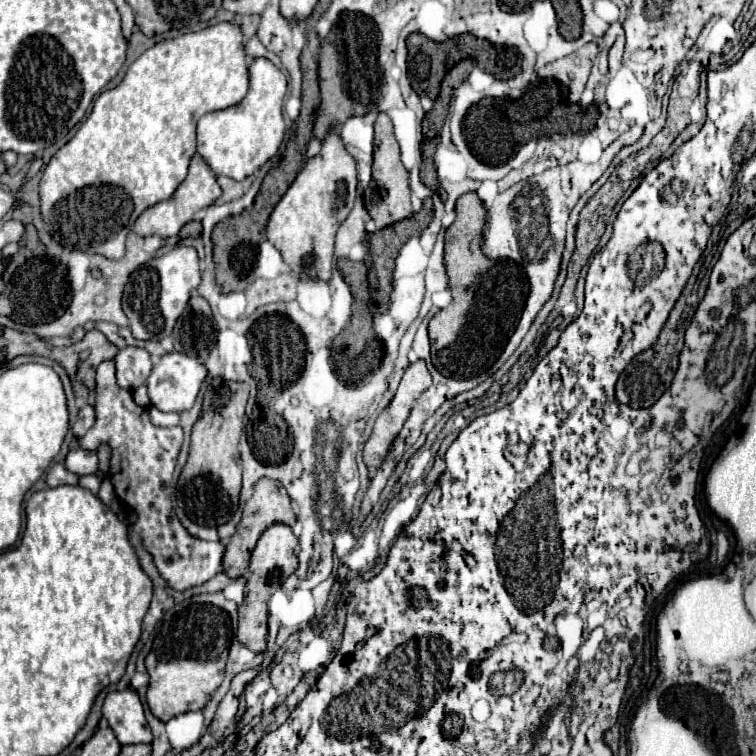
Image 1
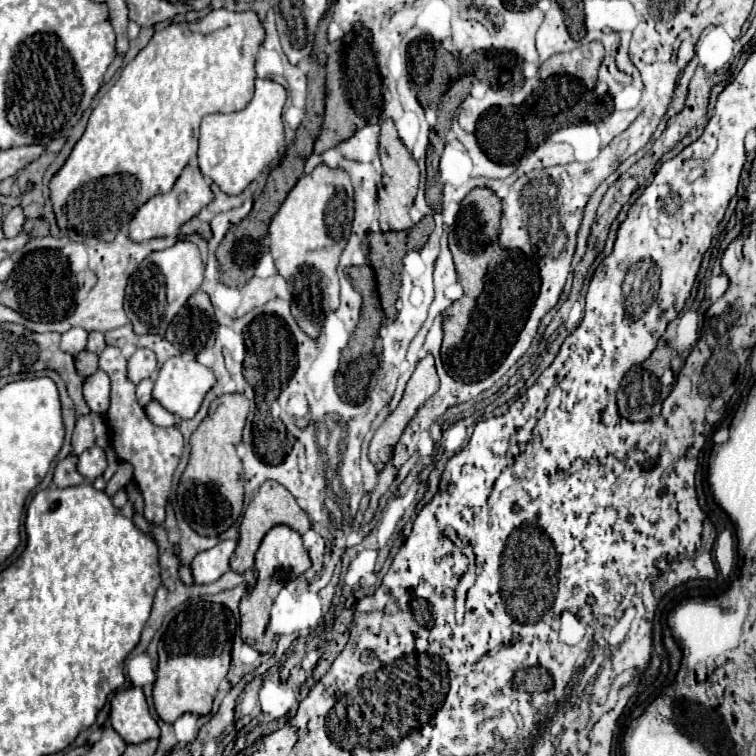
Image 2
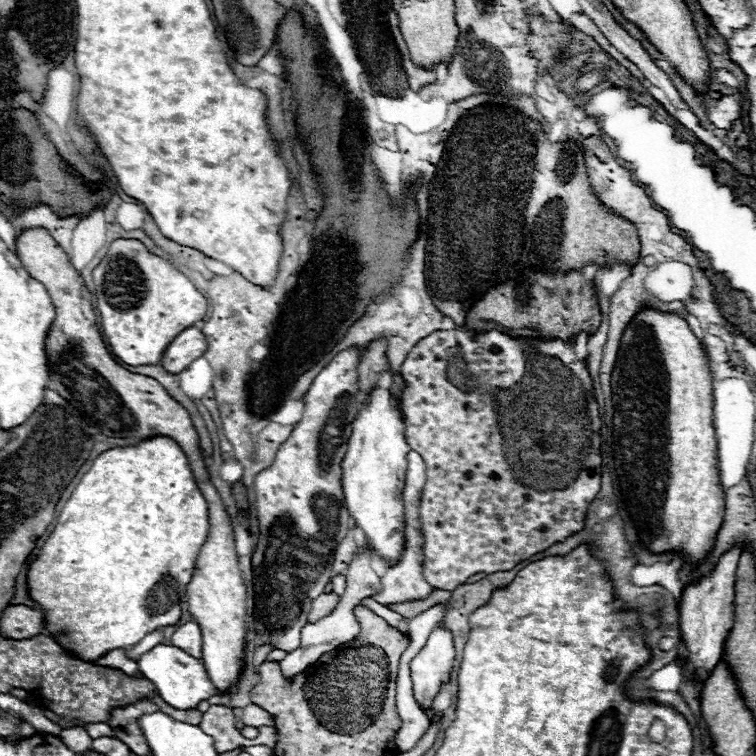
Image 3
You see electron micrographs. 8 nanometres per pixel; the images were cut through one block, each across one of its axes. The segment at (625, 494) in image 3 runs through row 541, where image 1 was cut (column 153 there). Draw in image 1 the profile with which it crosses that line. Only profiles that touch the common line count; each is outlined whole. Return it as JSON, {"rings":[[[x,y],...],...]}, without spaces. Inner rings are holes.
{"rings":[[[190,604],[164,622],[146,656],[146,670],[150,676],[146,702],[150,712],[158,720],[168,722],[178,714],[202,710],[210,700],[210,694],[224,680],[230,640],[230,618],[224,610],[212,604]]]}

